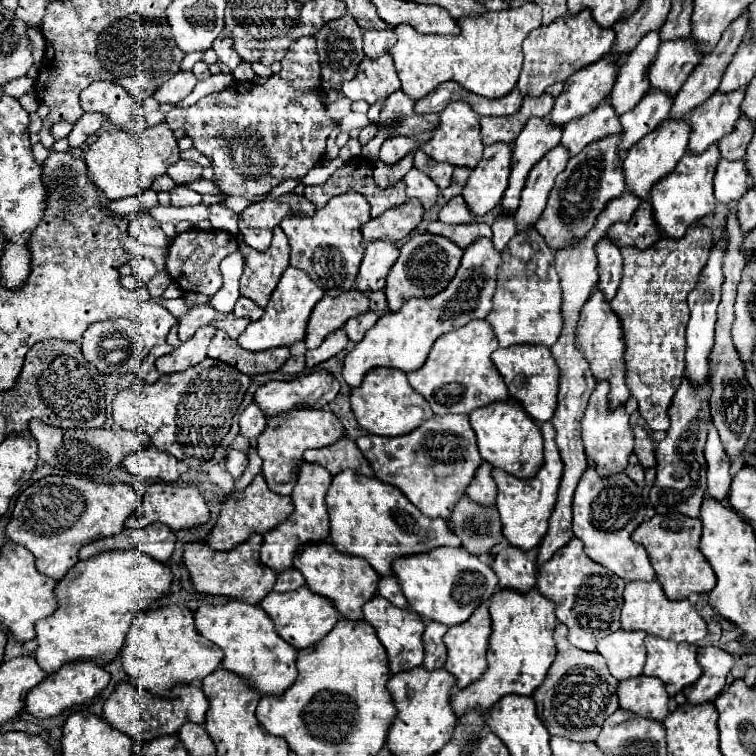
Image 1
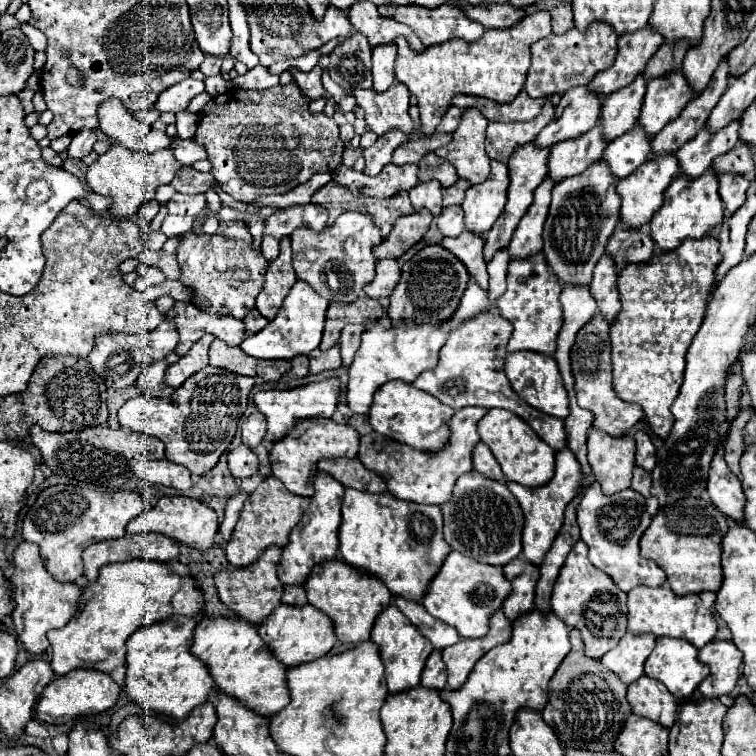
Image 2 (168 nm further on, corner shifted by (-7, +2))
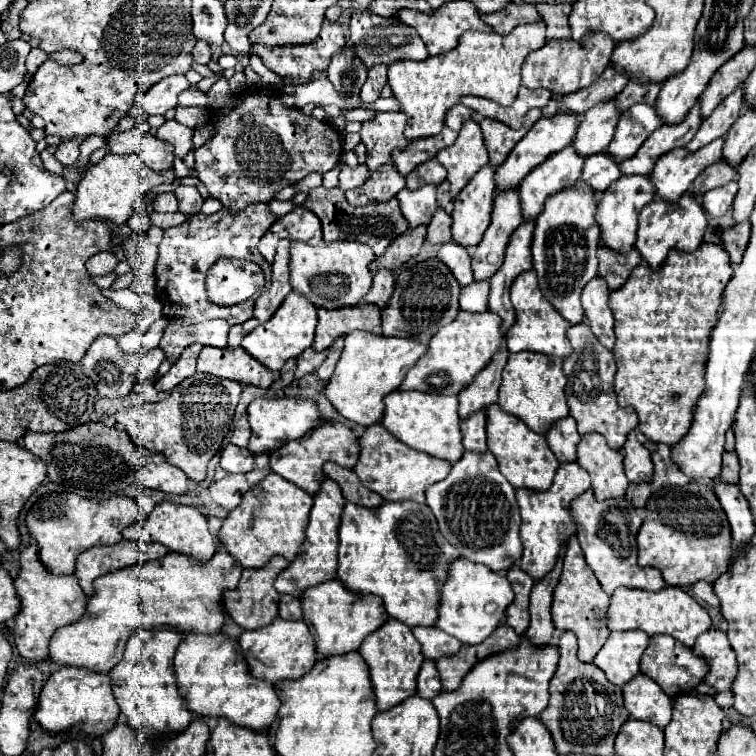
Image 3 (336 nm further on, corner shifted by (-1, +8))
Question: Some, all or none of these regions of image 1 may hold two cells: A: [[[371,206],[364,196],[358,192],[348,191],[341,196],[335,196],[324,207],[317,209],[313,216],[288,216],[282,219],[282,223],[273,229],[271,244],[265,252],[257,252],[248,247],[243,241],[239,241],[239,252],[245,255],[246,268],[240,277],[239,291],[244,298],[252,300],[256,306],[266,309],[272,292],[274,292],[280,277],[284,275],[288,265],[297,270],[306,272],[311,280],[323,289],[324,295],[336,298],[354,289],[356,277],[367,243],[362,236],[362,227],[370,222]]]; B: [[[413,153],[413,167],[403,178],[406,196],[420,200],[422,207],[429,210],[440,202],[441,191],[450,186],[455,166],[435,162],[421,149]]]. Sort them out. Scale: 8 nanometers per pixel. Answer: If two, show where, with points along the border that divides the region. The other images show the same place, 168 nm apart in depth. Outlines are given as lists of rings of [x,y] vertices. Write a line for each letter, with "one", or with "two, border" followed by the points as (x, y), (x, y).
A: two, border (279, 224), (279, 227), (287, 237), (289, 264)
B: two, border (412, 167), (423, 171), (440, 191)

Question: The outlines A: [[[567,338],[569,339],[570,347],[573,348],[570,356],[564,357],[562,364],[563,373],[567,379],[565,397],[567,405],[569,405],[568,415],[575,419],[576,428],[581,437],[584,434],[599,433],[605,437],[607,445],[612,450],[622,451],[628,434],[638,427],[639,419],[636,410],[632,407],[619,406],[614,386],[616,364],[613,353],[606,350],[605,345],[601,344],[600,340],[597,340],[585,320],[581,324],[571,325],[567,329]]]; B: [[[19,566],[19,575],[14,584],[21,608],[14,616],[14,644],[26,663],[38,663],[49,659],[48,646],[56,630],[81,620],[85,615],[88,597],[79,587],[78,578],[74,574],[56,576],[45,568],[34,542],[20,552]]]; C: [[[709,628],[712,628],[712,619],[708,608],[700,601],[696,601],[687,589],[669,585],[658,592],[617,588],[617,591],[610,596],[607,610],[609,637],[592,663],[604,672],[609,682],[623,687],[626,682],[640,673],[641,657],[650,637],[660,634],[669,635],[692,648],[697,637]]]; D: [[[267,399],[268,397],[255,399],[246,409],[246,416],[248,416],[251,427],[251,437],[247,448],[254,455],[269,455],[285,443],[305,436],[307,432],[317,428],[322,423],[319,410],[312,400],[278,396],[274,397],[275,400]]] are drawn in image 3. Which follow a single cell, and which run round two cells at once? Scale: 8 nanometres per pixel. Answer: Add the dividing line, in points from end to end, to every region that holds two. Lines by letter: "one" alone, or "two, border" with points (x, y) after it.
A: one
B: one
C: two, border (610, 631), (638, 628), (650, 636)
D: one

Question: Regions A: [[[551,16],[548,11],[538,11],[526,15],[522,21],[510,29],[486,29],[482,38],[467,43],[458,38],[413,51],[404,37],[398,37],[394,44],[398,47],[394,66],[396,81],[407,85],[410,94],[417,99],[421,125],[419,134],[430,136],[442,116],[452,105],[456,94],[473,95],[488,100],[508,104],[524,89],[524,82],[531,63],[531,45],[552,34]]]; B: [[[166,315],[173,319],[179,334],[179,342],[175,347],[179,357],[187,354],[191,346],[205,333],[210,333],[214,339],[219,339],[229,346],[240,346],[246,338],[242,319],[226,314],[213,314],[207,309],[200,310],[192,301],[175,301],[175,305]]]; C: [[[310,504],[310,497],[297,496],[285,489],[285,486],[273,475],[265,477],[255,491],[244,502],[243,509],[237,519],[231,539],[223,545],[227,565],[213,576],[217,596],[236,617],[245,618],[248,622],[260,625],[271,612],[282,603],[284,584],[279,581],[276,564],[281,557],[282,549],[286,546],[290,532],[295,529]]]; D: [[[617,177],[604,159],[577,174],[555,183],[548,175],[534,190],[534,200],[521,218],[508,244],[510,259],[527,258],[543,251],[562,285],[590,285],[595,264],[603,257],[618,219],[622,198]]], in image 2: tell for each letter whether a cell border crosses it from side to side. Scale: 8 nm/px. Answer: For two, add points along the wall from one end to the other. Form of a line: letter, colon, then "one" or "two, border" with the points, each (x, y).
A: one
B: one
C: two, border (281, 549), (277, 545), (271, 544), (250, 564), (241, 567), (228, 564)
D: two, border (556, 183), (551, 190), (551, 201), (541, 232), (542, 250)

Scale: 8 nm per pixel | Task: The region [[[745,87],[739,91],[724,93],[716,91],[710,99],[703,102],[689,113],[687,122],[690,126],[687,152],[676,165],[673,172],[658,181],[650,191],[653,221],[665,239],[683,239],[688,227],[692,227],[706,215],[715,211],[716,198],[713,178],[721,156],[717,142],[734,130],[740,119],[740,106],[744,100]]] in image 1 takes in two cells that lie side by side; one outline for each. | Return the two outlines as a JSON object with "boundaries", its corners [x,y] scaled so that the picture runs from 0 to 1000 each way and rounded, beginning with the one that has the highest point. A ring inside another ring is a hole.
{"boundaries":[[[[985,115],[962,126],[947,120],[939,131],[915,146],[909,155],[913,167],[909,201],[929,204],[938,193],[966,177],[979,157],[984,126]]],[[[942,190],[929,204],[907,201],[890,228],[862,247],[858,266],[862,271],[864,292],[880,316],[903,316],[903,312],[909,311],[910,300],[915,300],[946,279],[948,266],[943,250],[943,235],[952,212],[948,190]]]]}

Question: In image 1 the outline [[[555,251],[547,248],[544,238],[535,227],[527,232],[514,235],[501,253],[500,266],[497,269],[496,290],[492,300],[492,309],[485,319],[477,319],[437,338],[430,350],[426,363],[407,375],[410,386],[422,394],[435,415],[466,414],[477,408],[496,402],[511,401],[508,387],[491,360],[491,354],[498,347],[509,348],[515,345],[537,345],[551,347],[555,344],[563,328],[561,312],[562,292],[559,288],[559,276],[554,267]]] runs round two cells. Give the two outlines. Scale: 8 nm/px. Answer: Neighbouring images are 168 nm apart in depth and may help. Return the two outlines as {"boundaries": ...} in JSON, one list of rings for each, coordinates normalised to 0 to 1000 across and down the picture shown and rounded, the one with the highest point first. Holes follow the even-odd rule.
{"boundaries":[[[[708,300],[680,311],[664,332],[661,352],[657,356],[651,409],[642,421],[653,435],[661,460],[693,455],[729,459],[738,450],[745,434],[743,386],[739,381],[739,365],[733,353],[733,340],[734,332],[724,328],[720,315]]],[[[643,422],[624,423],[615,431],[606,434],[606,437],[601,437],[578,447],[574,459],[569,463],[563,480],[560,481],[558,487],[540,493],[538,503],[550,519],[563,526],[575,549],[620,549],[640,536],[646,537],[646,534],[655,534],[659,530],[676,530],[672,512],[649,476],[649,468],[659,459],[660,452],[656,448],[649,429]]]]}

